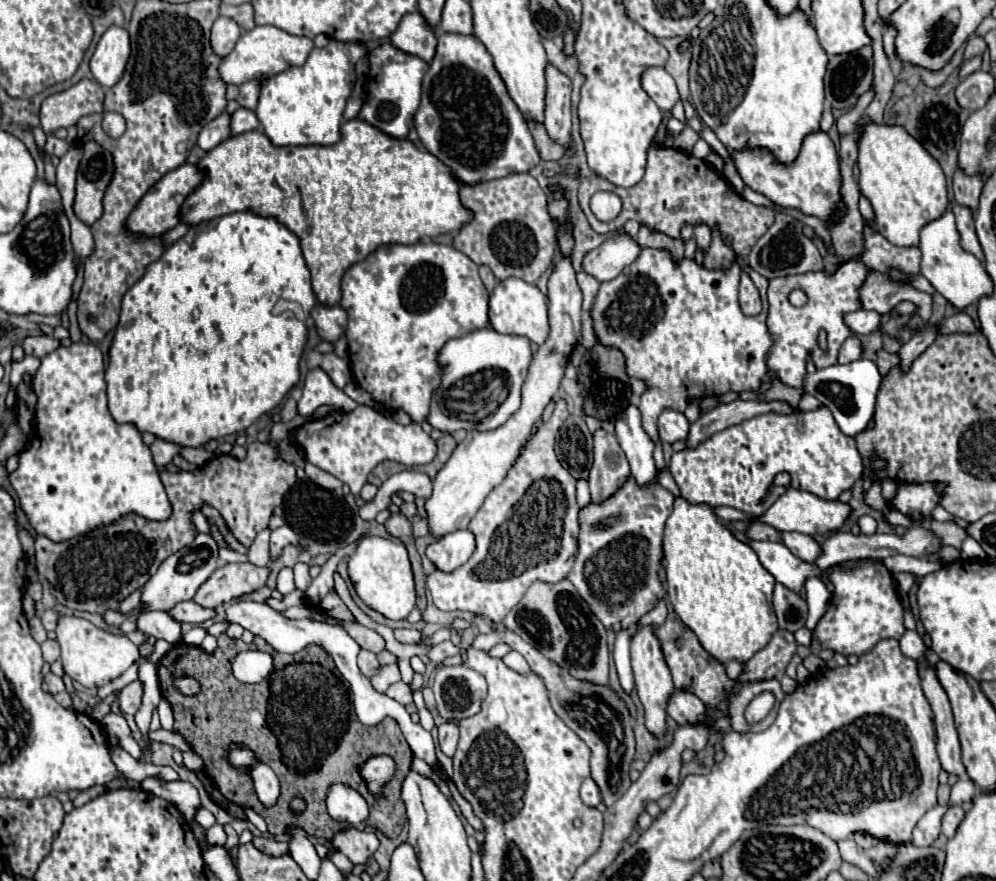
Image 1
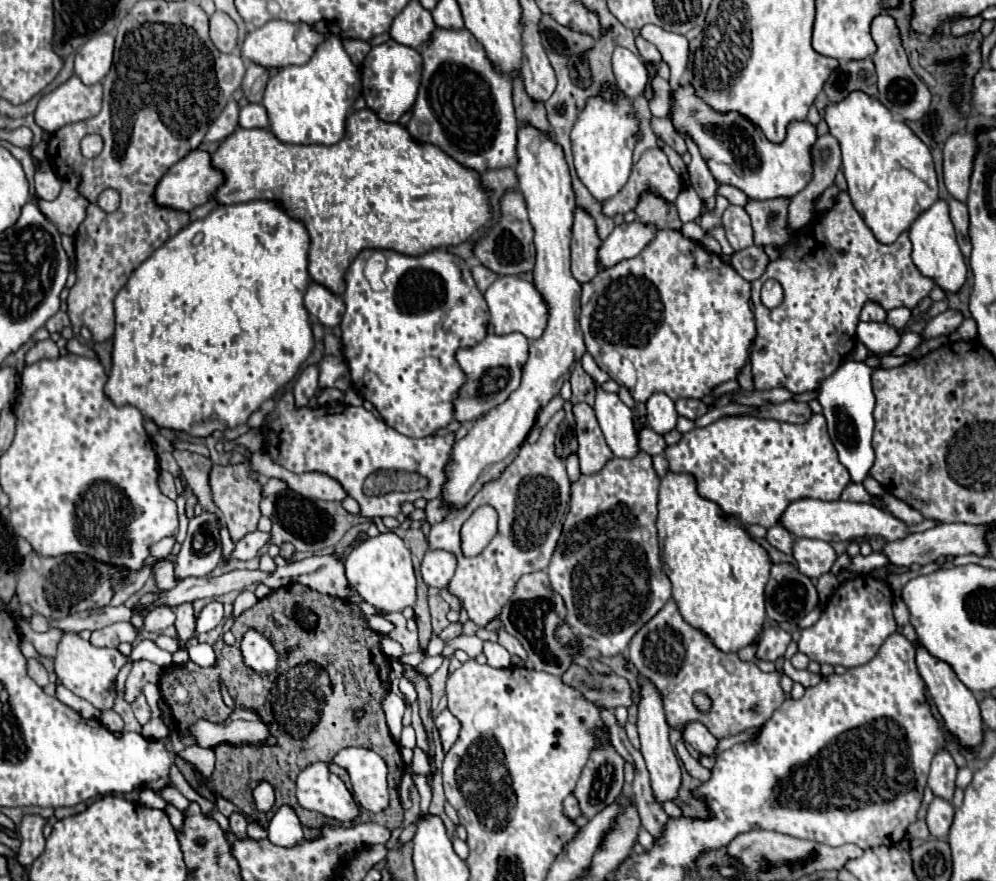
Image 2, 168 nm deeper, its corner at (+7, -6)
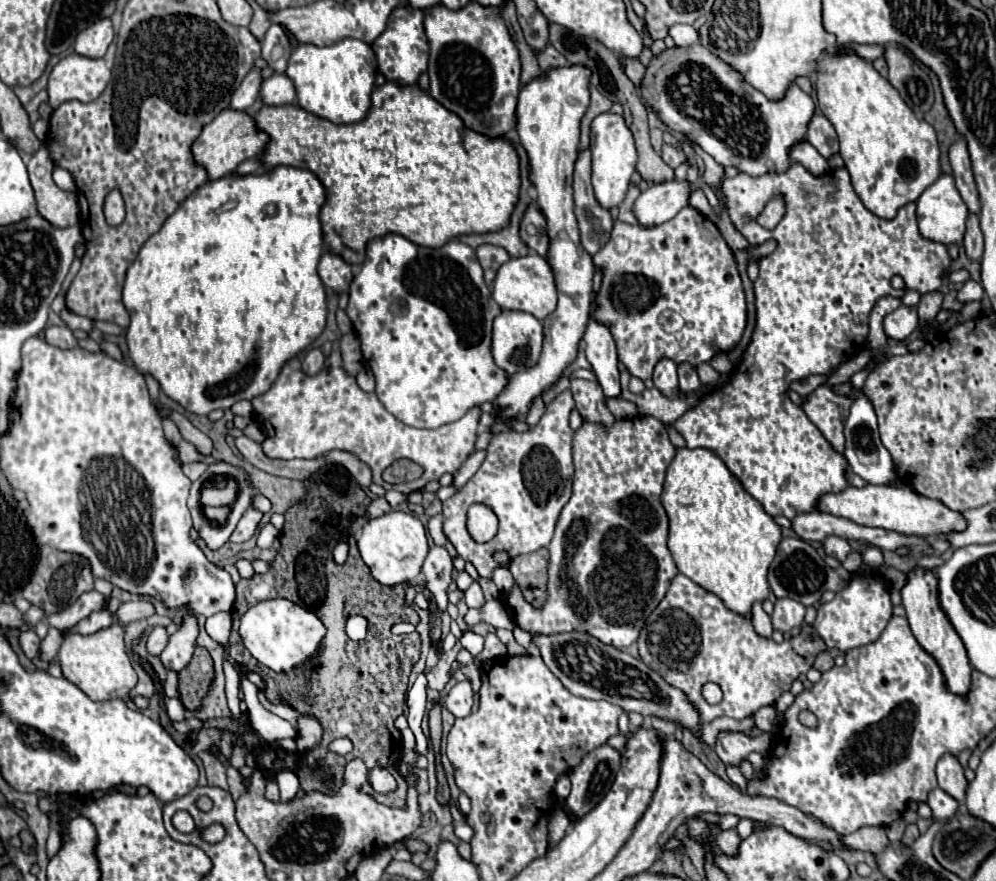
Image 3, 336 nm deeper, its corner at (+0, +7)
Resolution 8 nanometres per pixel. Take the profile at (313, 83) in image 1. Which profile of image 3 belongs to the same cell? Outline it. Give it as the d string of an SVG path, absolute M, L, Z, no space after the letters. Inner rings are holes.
M357 39L339 41L327 47L299 45L291 53L285 71L285 75L295 85L297 107L331 123L357 123L367 115L375 73L377 67L373 49Z

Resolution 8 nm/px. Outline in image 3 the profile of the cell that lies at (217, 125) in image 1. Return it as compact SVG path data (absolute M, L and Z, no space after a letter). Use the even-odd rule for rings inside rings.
M253 69L247 73L243 83L233 93L229 109L233 109L233 111L249 109L255 103L255 99L259 97L259 87L261 87L261 75L259 75L259 69Z

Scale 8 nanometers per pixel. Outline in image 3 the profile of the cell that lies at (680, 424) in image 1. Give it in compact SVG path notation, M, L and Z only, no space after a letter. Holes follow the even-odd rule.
M663 359L657 363L653 371L653 383L665 397L679 395L679 383L677 383L677 365L669 359Z

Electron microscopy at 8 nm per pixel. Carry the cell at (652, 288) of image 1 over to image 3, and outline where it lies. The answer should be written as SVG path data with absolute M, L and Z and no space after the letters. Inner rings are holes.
M683 207L671 221L653 229L615 221L611 241L597 255L593 255L593 263L603 273L601 287L593 295L593 319L607 325L615 339L619 361L625 363L633 377L639 377L641 381L651 379L653 369L661 359L671 359L677 365L689 363L693 369L697 369L701 363L709 363L717 353L735 349L735 345L741 341L747 325L747 305L733 251L727 247L715 223L693 207ZM665 309L677 311L685 319L685 327L681 331L663 331L659 325L659 315Z

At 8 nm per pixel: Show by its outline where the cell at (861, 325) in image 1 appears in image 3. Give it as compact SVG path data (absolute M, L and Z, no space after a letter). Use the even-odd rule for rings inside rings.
M901 305L893 313L885 315L883 329L889 339L903 341L917 329L917 307L905 307Z

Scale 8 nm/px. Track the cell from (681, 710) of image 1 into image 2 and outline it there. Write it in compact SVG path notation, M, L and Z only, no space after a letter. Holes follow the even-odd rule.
M692 722L684 728L682 732L684 740L700 754L704 756L716 756L716 748L718 748L718 738L714 738L700 722Z

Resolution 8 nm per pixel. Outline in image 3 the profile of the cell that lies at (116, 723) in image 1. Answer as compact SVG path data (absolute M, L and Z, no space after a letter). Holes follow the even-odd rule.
M119 623L93 635L69 633L59 649L59 665L63 669L63 677L75 683L93 701L123 699L137 683L137 673L131 667L127 647L123 641L123 629Z

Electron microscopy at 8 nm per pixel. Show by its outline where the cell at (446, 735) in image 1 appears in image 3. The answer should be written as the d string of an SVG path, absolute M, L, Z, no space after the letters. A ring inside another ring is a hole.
M469 681L457 683L449 695L443 701L443 707L453 715L453 717L467 717L473 709L473 689Z

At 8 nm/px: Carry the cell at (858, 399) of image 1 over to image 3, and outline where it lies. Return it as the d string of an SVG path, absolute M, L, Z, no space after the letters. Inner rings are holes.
M855 389L849 399L853 401L849 407L849 415L845 419L845 459L851 465L851 471L855 475L859 475L861 479L865 479L871 485L885 485L891 483L895 479L895 467L891 461L889 451L885 449L885 445L881 443L879 437L879 429L877 429L877 415L873 409L871 399L865 395L863 389Z

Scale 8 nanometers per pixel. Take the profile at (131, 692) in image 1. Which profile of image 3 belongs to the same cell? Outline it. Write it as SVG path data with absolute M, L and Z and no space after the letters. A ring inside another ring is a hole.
M155 627L147 639L147 651L151 655L161 655L161 651L167 647L169 635L165 633L165 627Z

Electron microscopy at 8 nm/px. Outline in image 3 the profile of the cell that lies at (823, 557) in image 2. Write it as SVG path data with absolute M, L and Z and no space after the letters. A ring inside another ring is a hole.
M829 535L827 539L823 539L823 549L827 555L843 561L847 557L847 553L851 551L851 545L847 539L841 539L841 537L835 537L835 535Z

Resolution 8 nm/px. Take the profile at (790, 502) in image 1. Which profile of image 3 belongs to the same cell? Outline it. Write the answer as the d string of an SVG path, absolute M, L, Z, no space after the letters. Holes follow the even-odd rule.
M849 485L841 493L825 493L817 501L817 509L821 513L829 513L835 517L849 519L863 527L879 527L887 531L897 531L903 535L943 535L947 531L961 531L965 529L965 519L957 511L947 509L943 503L927 499L913 491L911 487L885 487L885 485L867 485L863 489L857 489Z

